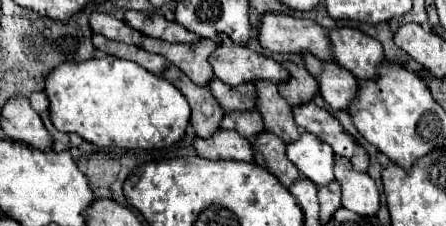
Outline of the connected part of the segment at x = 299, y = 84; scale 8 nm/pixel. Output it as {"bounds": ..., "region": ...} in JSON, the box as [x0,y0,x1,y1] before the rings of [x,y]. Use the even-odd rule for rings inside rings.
{"bounds":[277,63,319,105],"region":[[[283,63],[285,69],[289,71],[289,79],[283,81],[283,83],[277,83],[279,87],[279,93],[285,97],[285,101],[289,105],[301,105],[301,103],[307,103],[311,101],[319,87],[315,83],[315,79],[309,75],[309,71],[303,67],[303,65],[295,65],[295,63]]]}

